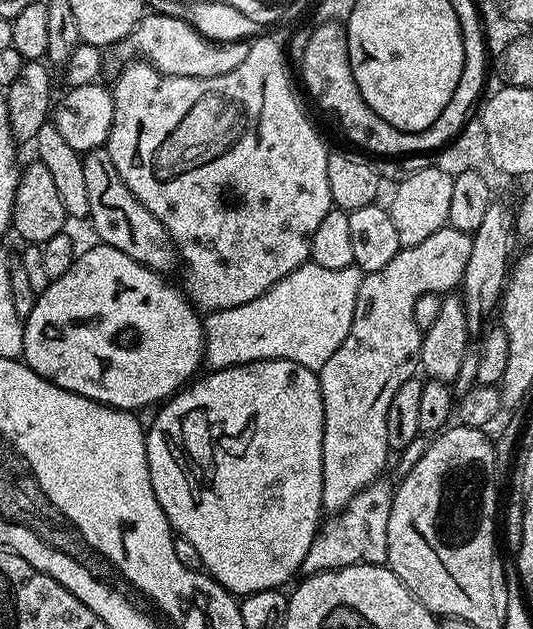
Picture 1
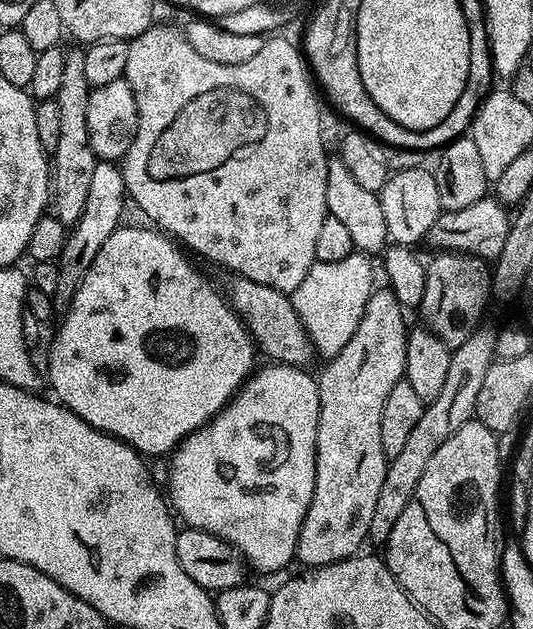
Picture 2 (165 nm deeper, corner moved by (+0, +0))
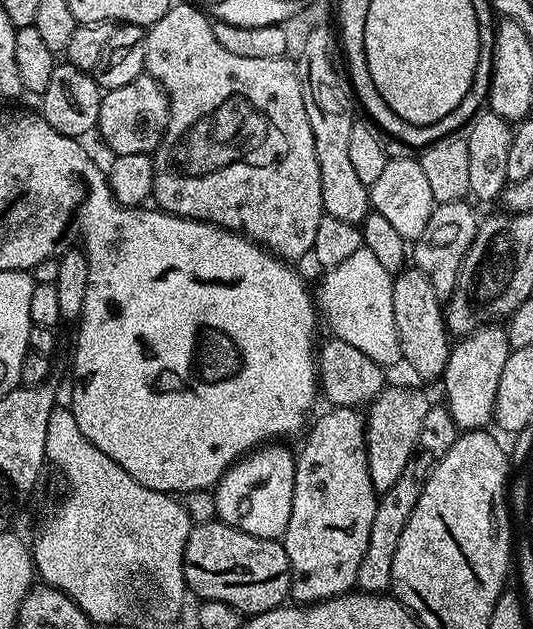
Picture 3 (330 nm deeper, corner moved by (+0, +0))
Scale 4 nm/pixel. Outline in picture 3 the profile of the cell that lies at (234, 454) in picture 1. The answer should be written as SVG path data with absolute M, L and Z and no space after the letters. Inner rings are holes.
M269 442L254 448L224 471L224 476L216 483L214 495L216 495L215 515L225 524L234 526L246 534L254 534L258 538L280 540L283 537L286 526L290 522L290 510L294 502L294 470L296 469L293 449L288 449L284 444L287 443Z

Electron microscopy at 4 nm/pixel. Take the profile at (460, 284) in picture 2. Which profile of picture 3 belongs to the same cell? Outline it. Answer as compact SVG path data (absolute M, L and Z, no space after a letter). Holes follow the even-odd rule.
M462 199L437 204L430 214L430 222L426 222L426 230L414 241L410 252L415 267L420 268L426 278L430 278L430 286L434 286L441 298L451 297L464 256L470 250L470 242L474 242L476 237L478 215L468 203L467 199Z

